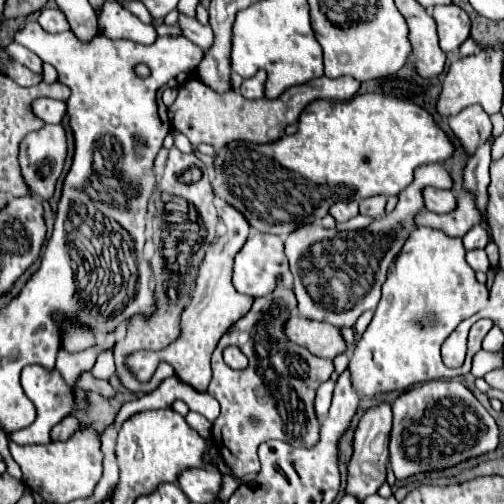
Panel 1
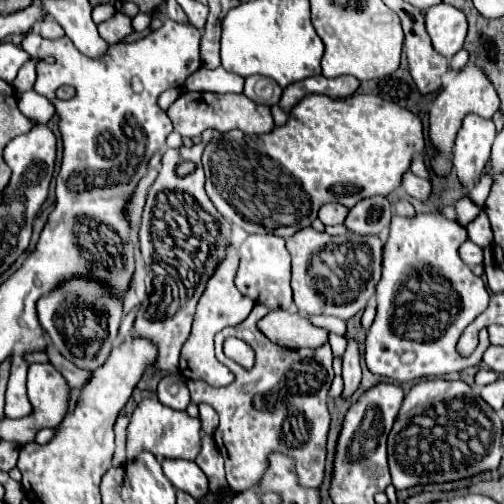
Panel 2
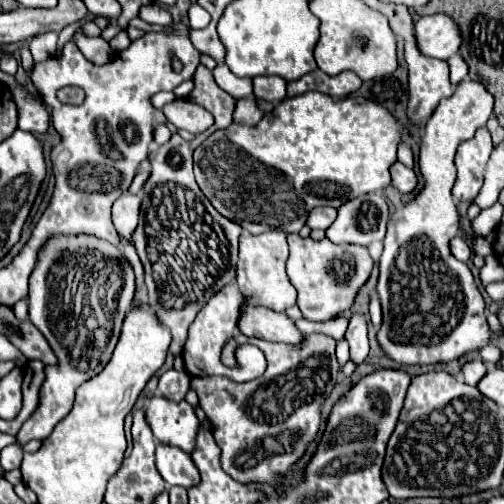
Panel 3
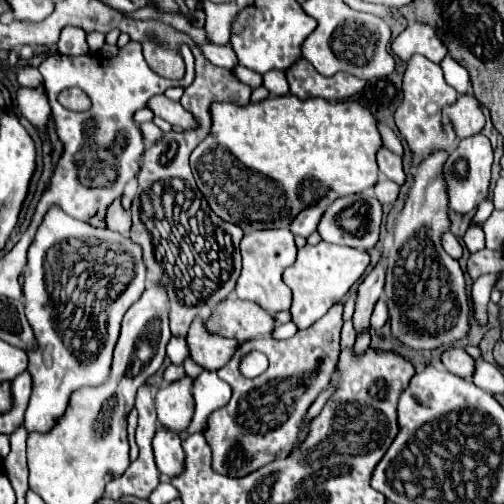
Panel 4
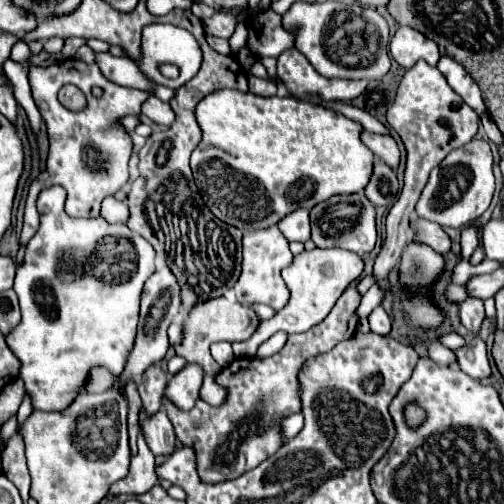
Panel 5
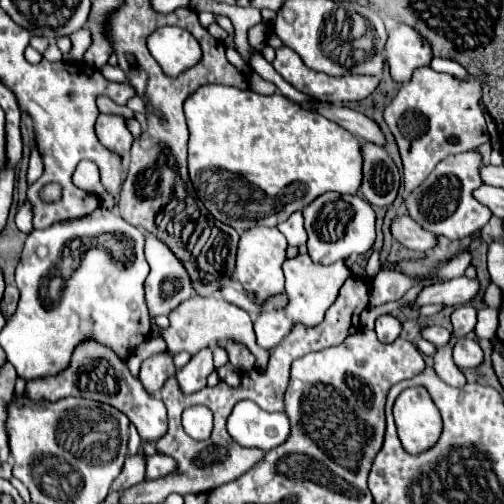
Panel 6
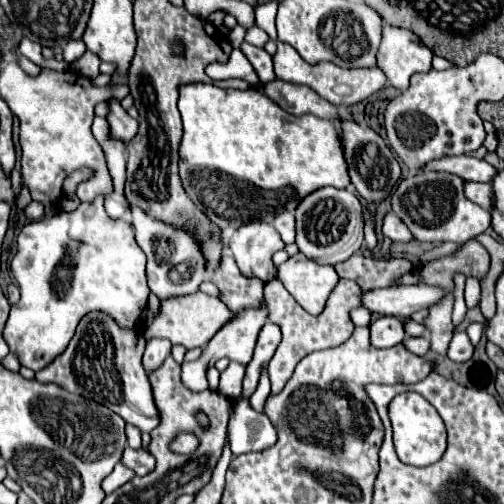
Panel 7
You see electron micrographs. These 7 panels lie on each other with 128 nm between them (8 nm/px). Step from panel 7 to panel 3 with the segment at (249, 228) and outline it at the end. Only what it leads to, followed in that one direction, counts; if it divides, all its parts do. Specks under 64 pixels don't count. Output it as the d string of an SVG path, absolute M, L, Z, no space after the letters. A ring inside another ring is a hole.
M243 228L239 238L236 282L248 304L266 306L276 312L284 312L286 308L296 304L296 290L290 284L284 270L286 260L288 260L288 240L284 232L276 230L276 232L264 232L256 236Z

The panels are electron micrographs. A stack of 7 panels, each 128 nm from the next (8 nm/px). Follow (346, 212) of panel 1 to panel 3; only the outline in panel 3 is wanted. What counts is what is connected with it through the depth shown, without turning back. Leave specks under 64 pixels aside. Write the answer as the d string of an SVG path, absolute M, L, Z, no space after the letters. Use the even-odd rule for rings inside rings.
M314 208L314 210L308 214L306 226L308 226L310 230L316 230L316 228L326 230L334 220L336 220L336 208Z

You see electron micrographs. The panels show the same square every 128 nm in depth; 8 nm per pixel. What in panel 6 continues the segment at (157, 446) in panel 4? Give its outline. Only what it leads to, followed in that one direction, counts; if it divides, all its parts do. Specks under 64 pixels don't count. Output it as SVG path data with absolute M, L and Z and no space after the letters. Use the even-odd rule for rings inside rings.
M82 340L72 354L72 360L64 372L56 376L44 376L44 380L30 380L26 384L26 396L30 400L60 400L66 396L80 396L88 400L96 400L102 404L110 404L124 412L130 422L138 428L142 440L156 442L168 430L166 408L158 396L148 396L148 390L140 384L140 380L130 372L128 360L120 360L112 348L104 348L104 344L96 340Z

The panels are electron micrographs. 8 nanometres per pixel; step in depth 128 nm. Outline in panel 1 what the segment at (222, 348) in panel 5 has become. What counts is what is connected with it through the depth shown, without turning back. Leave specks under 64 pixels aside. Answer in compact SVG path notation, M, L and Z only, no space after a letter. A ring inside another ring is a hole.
M228 204L222 206L220 222L224 224L224 232L214 240L212 248L206 252L206 256L198 268L198 280L196 280L192 300L190 300L188 308L182 312L182 336L162 352L136 352L128 358L128 366L134 370L138 380L146 382L154 374L158 362L166 360L174 366L176 376L182 382L190 384L198 392L204 392L212 380L210 356L212 356L218 340L236 320L240 320L250 310L254 298L236 292L232 286L234 256L244 246L244 242L250 234L250 226L244 220L244 216L240 216L240 212Z

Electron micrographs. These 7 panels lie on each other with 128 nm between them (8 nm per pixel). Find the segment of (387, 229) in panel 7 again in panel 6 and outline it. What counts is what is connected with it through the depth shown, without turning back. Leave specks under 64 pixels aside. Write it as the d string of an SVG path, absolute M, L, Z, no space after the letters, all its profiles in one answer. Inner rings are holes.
M396 216L392 220L392 226L390 226L390 232L392 236L406 248L410 250L418 250L418 252L424 252L424 250L430 250L434 244L436 244L436 236L432 232L426 232L420 228L420 224L416 224L410 216Z

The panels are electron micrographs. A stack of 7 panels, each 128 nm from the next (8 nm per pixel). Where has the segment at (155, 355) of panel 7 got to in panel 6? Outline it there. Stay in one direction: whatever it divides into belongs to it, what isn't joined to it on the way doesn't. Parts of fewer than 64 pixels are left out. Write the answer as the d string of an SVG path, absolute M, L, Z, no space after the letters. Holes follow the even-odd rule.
M160 352L160 354L154 354L142 362L138 378L144 384L144 388L148 388L150 394L158 394L158 390L162 388L166 378L172 376L174 372L176 372L176 368L172 362L172 354Z

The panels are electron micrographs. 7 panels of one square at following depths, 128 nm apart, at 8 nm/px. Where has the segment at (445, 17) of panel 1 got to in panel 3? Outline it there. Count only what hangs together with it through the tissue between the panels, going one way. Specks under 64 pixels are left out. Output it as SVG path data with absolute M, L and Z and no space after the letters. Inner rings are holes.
M444 14L422 16L414 24L414 40L420 54L430 58L448 60L460 48L458 28L452 20L444 20Z

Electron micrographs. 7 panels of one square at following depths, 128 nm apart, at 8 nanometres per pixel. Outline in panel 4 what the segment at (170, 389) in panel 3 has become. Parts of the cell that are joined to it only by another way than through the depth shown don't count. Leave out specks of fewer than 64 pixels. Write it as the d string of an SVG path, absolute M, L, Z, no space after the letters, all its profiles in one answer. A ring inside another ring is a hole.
M170 364L166 370L164 370L164 380L166 382L176 382L178 378L184 378L186 372L184 372L184 366L182 364Z

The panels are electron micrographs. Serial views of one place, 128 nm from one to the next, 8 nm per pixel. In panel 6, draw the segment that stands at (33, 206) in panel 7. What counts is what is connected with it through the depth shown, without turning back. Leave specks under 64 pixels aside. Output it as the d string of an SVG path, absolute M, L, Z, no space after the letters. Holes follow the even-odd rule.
M28 200L20 207L15 217L15 223L18 229L28 235L33 230L32 225L33 212Z

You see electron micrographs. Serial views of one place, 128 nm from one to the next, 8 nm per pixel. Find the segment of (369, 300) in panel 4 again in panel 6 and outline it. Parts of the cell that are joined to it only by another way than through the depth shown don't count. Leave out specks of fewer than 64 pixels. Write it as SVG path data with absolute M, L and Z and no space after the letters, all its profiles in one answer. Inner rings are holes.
M426 66L418 68L412 80L404 84L396 98L386 106L384 120L394 134L402 156L404 184L408 192L420 186L424 176L428 176L444 158L476 150L490 140L480 108L484 82L486 78L472 74L468 74L468 80L456 80L456 76L438 74Z

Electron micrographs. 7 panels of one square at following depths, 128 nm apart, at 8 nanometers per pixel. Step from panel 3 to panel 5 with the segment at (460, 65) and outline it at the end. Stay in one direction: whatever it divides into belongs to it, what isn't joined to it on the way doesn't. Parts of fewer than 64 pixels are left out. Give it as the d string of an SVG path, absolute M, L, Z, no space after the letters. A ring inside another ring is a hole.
M442 56L438 60L438 70L444 74L444 78L454 88L454 92L460 94L462 100L476 110L478 116L484 116L486 114L486 106L482 102L478 84L472 80L472 76L468 76L468 72L456 60L452 60L448 56Z

